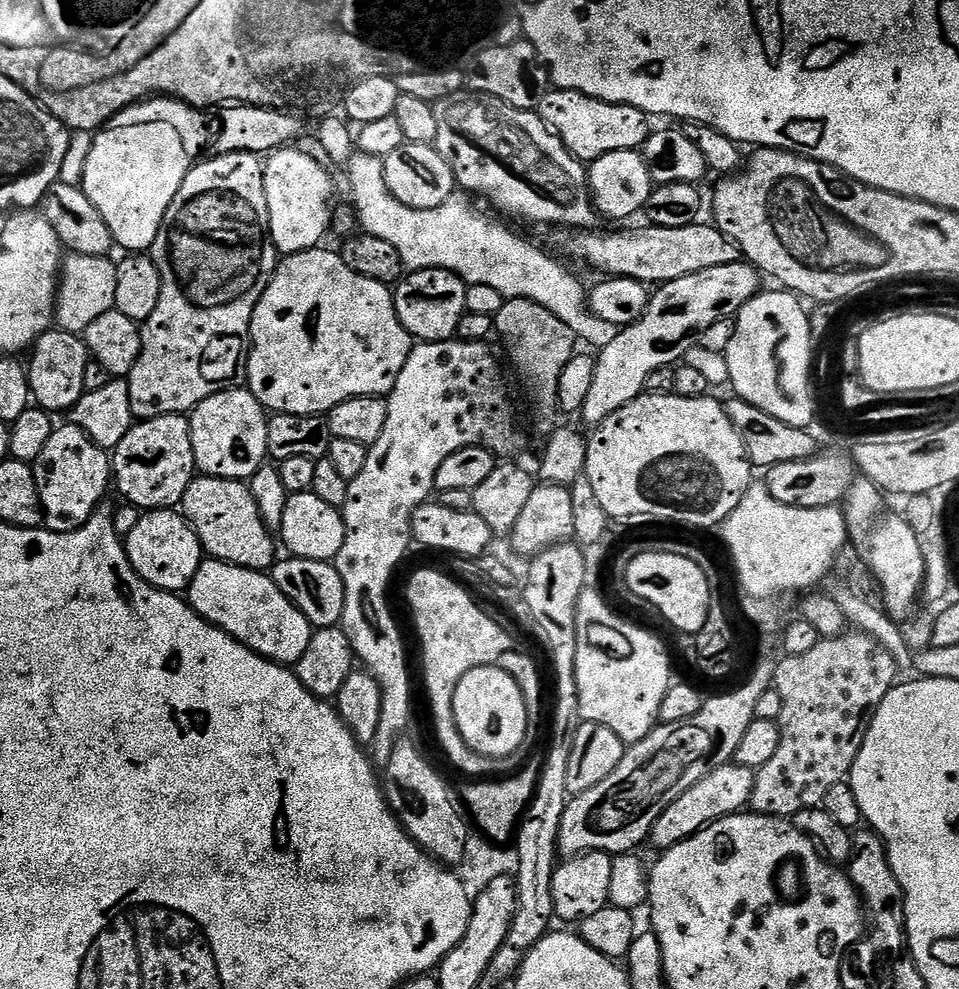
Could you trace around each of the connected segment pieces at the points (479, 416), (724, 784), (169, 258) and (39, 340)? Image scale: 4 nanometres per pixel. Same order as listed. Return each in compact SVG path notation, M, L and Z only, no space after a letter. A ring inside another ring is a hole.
M453 338L451 340L439 340L438 342L420 342L413 347L410 358L406 358L406 366L402 366L402 374L398 374L398 378L394 382L392 391L388 393L386 399L388 402L388 413L386 414L386 427L382 429L382 435L379 436L378 442L371 444L366 458L366 467L362 470L362 474L358 474L358 478L354 478L348 482L348 493L346 494L346 502L342 509L344 518L344 545L342 550L338 550L334 561L338 574L344 583L346 590L346 602L344 603L344 619L342 627L346 635L352 643L352 650L357 661L360 660L365 669L371 672L373 678L378 682L378 686L382 690L382 722L378 722L378 734L374 738L374 742L370 745L370 756L377 765L387 765L390 754L394 750L394 746L405 735L404 732L408 728L408 719L412 716L412 680L408 677L408 656L404 653L404 640L400 637L400 628L396 625L396 620L392 617L392 612L388 609L388 583L392 580L392 575L396 572L396 567L404 560L404 555L408 552L408 547L413 547L414 541L412 538L412 515L422 507L423 504L429 503L431 492L436 488L436 475L438 474L438 466L442 466L442 462L446 462L446 458L450 458L450 454L454 454L463 448L485 448L490 450L493 456L497 458L516 458L520 451L524 448L524 432L516 425L516 412L512 409L512 404L508 401L508 392L500 385L500 364L496 361L494 353L488 349L487 343L478 340L461 340Z
M735 762L718 766L718 770L710 770L702 782L694 782L686 794L682 794L654 822L650 833L651 843L657 844L657 849L667 850L682 842L688 836L694 836L708 827L714 820L724 816L735 816L747 809L752 802L752 791L756 773L751 768Z
M231 152L225 156L216 154L213 157L213 160L201 159L185 171L182 186L178 194L174 194L174 202L170 202L170 210L166 210L166 218L158 230L158 238L150 249L150 255L156 261L158 274L162 278L162 294L158 298L158 306L154 314L150 314L150 318L142 321L140 329L142 350L138 354L138 362L134 362L134 370L130 370L130 374L126 377L130 390L132 415L137 421L191 413L192 409L198 406L198 402L206 402L210 394L218 394L227 388L241 387L248 378L248 350L252 339L254 306L262 298L270 278L276 273L278 253L274 242L268 236L266 186L261 157L254 152Z
M49 330L37 336L35 344L31 345L32 361L27 361L28 369L28 391L31 399L39 407L43 408L49 414L67 413L68 409L75 406L78 398L84 396L84 383L86 382L86 366L89 362L88 347L83 339L75 332L61 332L59 330Z

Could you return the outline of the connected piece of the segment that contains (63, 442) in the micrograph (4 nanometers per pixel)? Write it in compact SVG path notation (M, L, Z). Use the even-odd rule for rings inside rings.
M70 422L53 427L50 442L34 461L34 471L44 511L43 527L51 532L73 532L82 527L101 507L100 499L113 479L109 453Z

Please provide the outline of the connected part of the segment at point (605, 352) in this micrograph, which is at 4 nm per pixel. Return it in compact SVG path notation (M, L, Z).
M737 262L730 266L714 266L710 270L698 270L698 274L686 274L686 278L671 280L669 284L659 285L651 293L648 309L638 318L638 322L621 327L618 338L610 342L610 346L599 349L596 356L594 383L590 386L590 394L586 394L586 402L582 409L582 417L589 426L600 424L610 414L622 410L632 400L637 400L644 392L646 378L659 368L672 368L677 362L683 361L690 347L688 340L695 337L706 326L725 318L735 317L746 302L750 302L761 291L761 273L747 262Z

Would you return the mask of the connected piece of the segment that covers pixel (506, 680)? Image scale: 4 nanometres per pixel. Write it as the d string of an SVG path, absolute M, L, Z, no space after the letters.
M490 664L470 670L454 690L452 709L462 738L478 754L512 758L519 748L525 747L524 739L530 723L526 702L522 690L518 690L518 682L514 682L506 670Z

